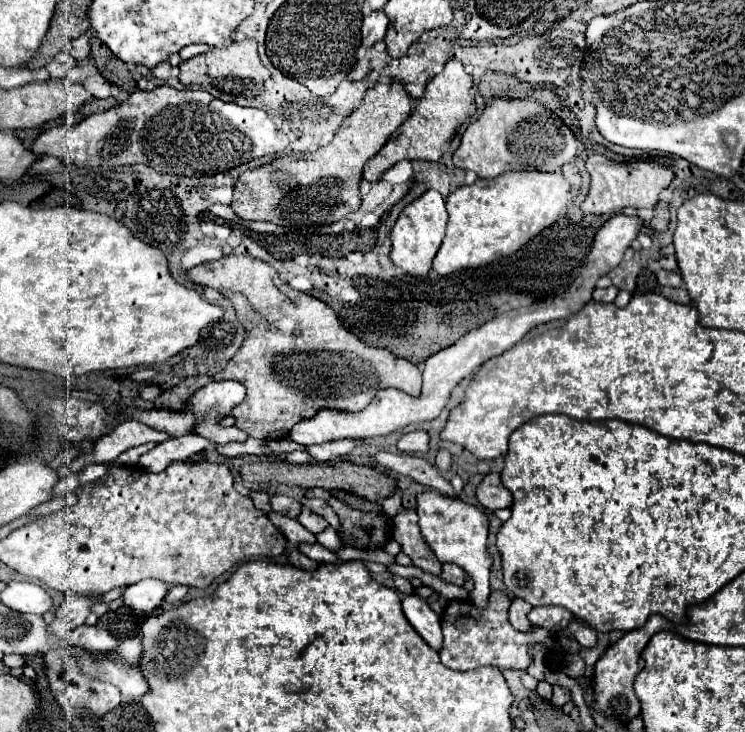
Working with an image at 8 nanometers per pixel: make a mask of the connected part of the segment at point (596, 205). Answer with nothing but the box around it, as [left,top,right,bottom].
[582,156,674,214]

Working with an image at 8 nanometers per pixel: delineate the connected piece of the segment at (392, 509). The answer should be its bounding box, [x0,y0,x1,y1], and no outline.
[382,488,402,518]

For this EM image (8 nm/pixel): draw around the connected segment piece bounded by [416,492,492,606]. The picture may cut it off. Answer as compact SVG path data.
M422 492L416 496L418 510L418 526L420 532L440 562L454 562L464 568L474 578L474 589L470 593L470 601L476 606L484 606L490 594L488 574L492 566L492 558L486 552L488 538L488 518L476 506L462 502L460 498L448 498L440 492Z

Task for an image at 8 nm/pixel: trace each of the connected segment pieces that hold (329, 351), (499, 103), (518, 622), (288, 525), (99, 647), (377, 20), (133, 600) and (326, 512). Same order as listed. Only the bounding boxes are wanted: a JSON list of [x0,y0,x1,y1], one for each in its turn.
[[156,256,422,438],[454,98,580,178],[510,598,532,632],[268,512,316,544],[66,624,118,652],[362,10,388,46],[124,580,168,612],[301,498,340,530]]

